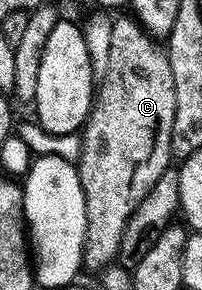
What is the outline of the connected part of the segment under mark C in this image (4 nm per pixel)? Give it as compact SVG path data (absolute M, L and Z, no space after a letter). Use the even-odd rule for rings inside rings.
M132 16L114 17L111 28L110 66L99 82L99 97L89 111L89 120L80 137L80 157L75 165L81 177L83 196L87 204L87 236L85 237L84 269L104 271L116 259L119 240L123 240L123 228L131 220L131 212L139 208L143 196L151 192L155 180L170 169L171 136L173 121L177 115L175 76L171 72L169 55L159 47L158 39L146 34L145 29Z

